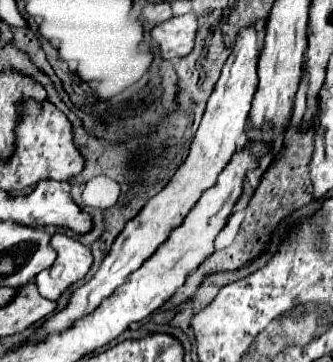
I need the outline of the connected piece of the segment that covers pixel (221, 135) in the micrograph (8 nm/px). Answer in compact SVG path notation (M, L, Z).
M247 25L237 33L233 53L223 65L221 77L215 83L215 89L207 101L205 115L191 141L191 151L183 161L183 165L175 171L171 181L143 207L143 211L139 211L139 215L131 219L131 223L127 223L127 227L119 233L119 239L115 239L115 243L111 245L111 251L107 253L107 259L103 259L103 263L99 265L95 277L83 287L75 289L69 297L67 307L59 313L53 313L41 327L37 327L27 343L39 343L41 339L47 339L53 333L67 331L69 327L73 327L77 319L81 319L81 315L89 315L101 303L103 297L115 293L115 289L121 287L123 281L127 281L127 277L135 269L139 269L147 257L151 257L151 253L169 237L169 233L183 223L187 213L199 201L201 193L211 185L215 185L217 175L229 163L231 155L237 149L237 139L245 133L249 123L251 99L257 91L257 59L259 59L257 39L259 39L259 31L255 25Z

